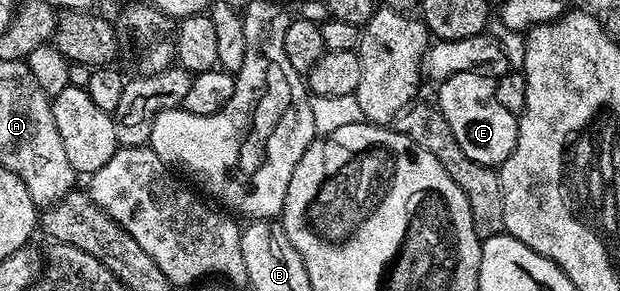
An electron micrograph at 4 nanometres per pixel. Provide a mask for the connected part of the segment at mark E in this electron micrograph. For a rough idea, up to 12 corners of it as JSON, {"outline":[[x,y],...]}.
{"outline":[[458,73],[437,108],[461,151],[498,167],[517,143],[495,78]]}

